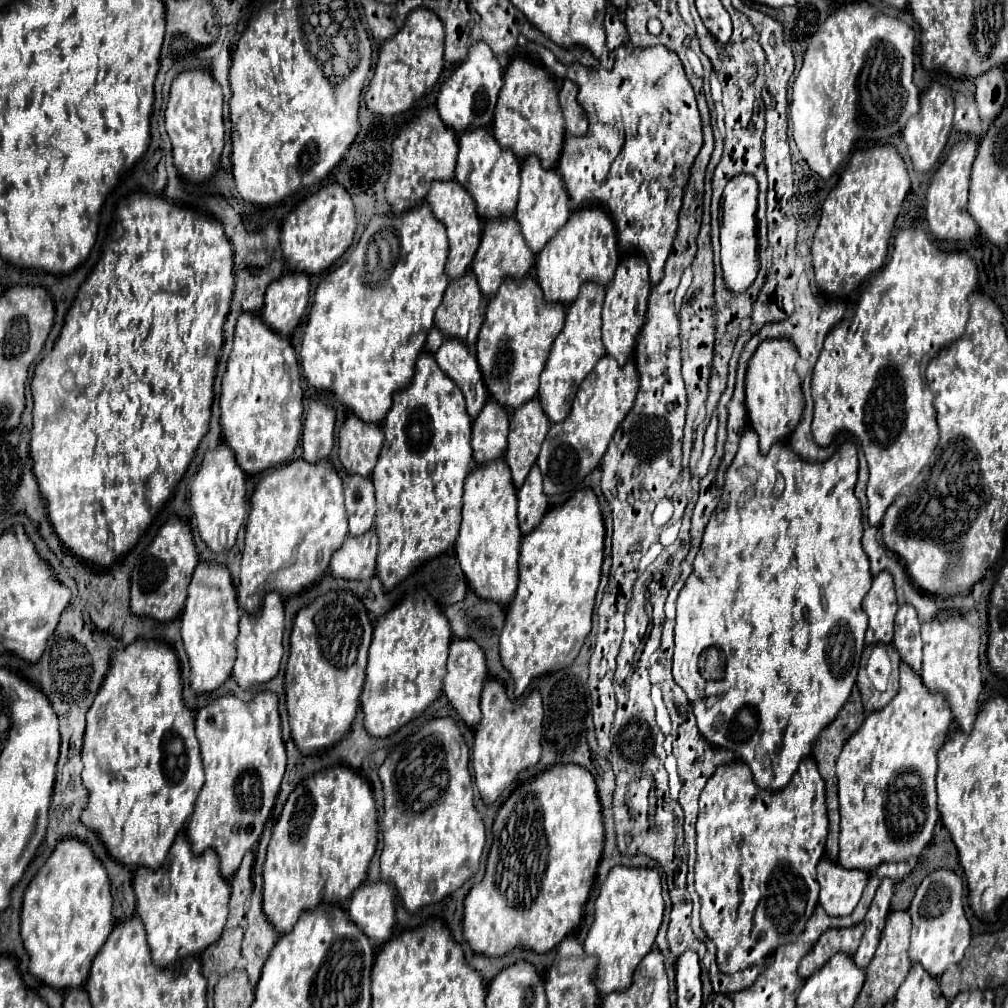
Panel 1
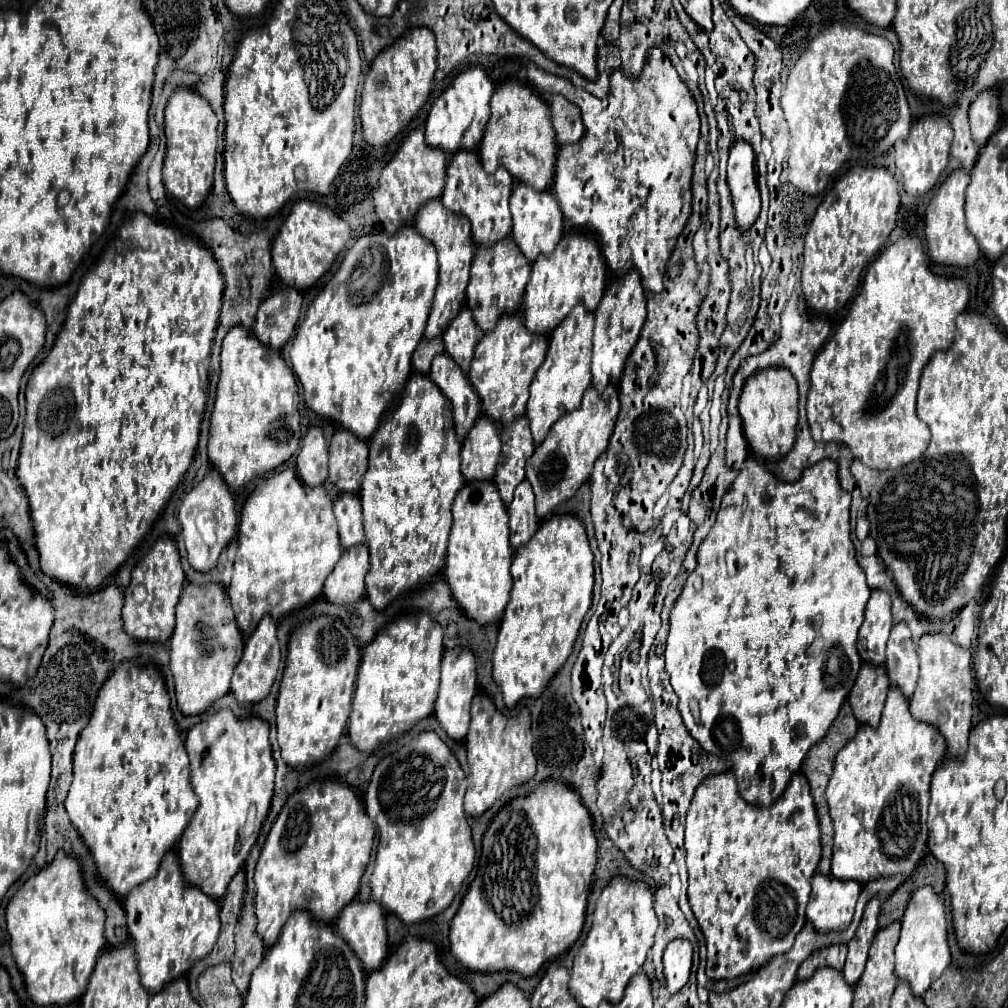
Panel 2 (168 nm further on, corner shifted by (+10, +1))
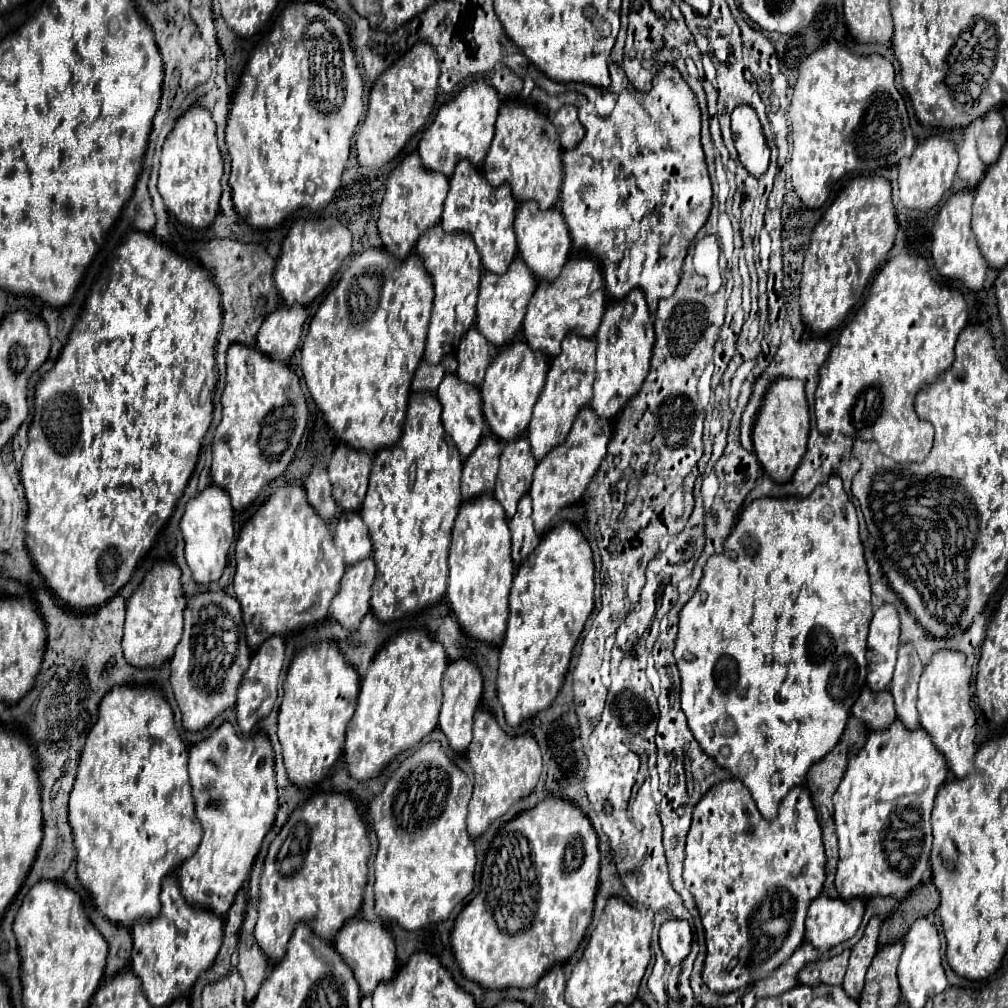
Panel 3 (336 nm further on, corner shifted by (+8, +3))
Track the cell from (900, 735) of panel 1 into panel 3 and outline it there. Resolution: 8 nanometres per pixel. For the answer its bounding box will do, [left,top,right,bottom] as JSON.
[833,718,947,900]

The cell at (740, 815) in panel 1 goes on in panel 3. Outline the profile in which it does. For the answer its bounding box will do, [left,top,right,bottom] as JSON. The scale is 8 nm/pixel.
[683,780,825,994]

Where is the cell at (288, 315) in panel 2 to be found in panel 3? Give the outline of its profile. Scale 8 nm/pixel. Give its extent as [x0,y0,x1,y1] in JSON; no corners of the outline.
[257,304,307,362]

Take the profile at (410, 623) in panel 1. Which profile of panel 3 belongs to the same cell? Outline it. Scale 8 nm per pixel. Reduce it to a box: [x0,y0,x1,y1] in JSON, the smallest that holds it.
[345,628,447,780]

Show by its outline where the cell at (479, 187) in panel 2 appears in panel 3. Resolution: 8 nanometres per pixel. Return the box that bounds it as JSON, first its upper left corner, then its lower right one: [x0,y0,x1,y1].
[441,160,517,274]

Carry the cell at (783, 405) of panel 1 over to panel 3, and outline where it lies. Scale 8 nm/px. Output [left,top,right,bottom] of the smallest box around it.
[751,376,809,482]

